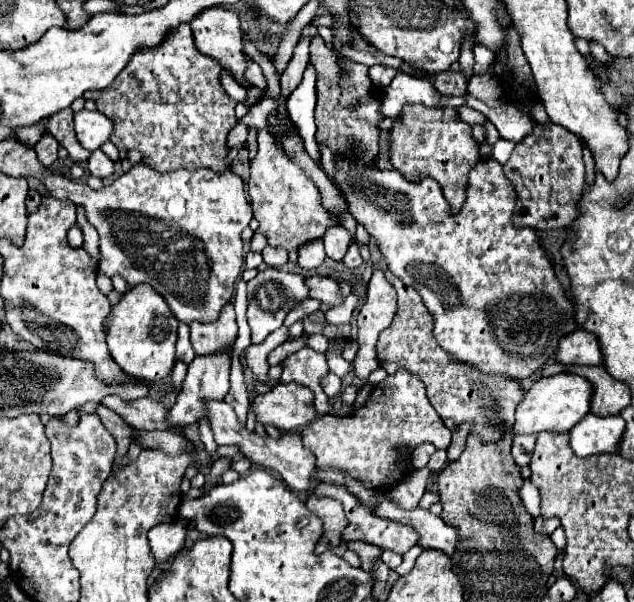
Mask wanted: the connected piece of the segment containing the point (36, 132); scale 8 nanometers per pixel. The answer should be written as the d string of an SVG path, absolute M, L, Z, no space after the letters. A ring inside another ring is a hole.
M43 118L43 120L39 120L39 124L33 124L33 126L23 128L23 132L19 132L17 140L27 140L27 144L31 144L31 148L33 148L35 142L45 134L47 122L49 122L49 118Z

